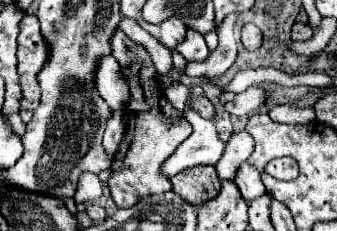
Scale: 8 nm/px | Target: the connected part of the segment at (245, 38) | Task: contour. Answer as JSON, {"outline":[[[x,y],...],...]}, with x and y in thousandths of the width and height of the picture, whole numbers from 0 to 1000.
{"outline":[[[730,100],[718,117],[718,195],[724,195],[724,212],[742,212],[742,221],[754,221],[777,195],[777,134],[754,100]]]}

